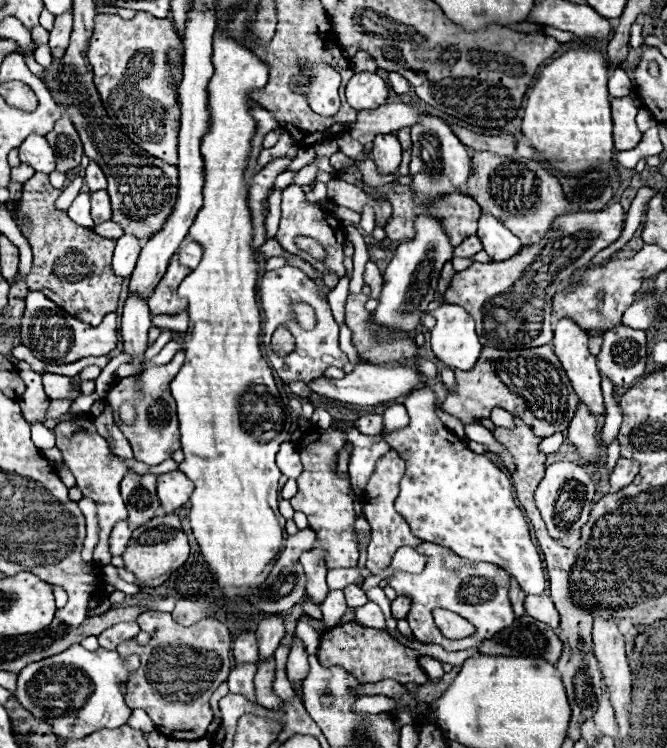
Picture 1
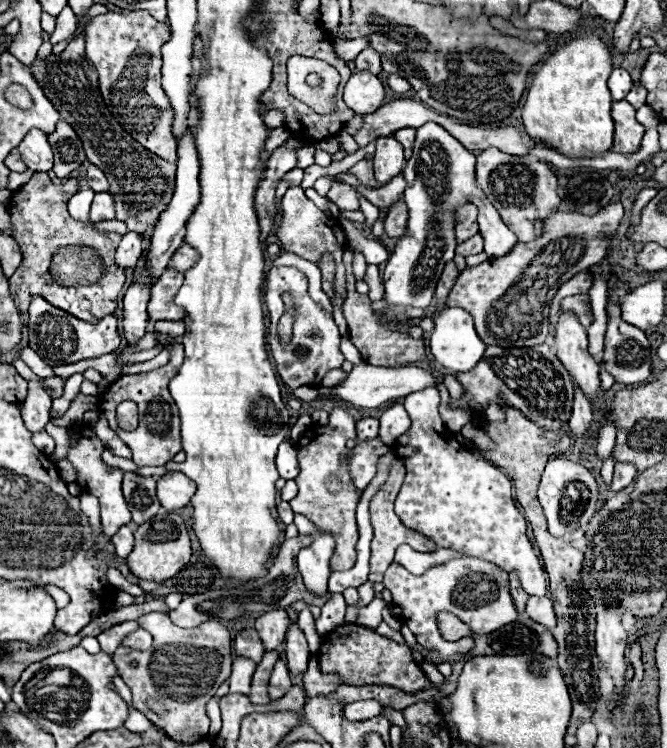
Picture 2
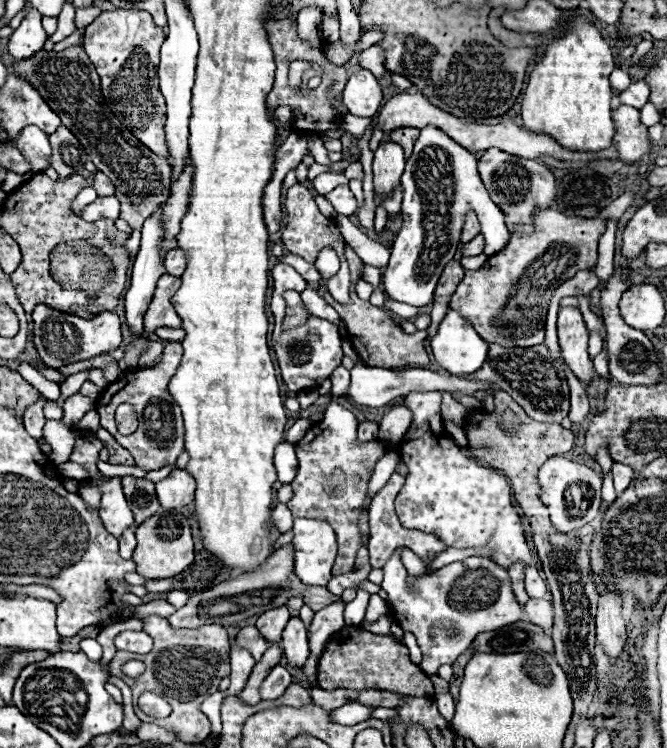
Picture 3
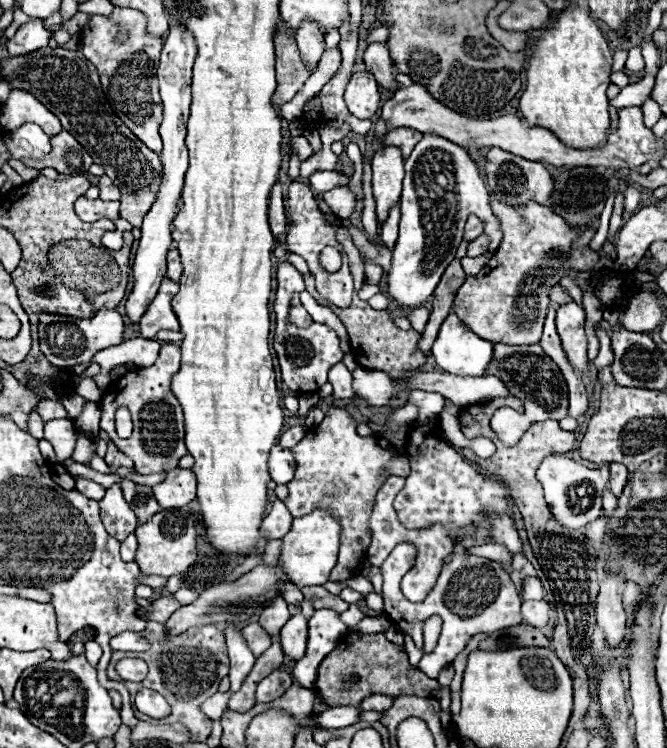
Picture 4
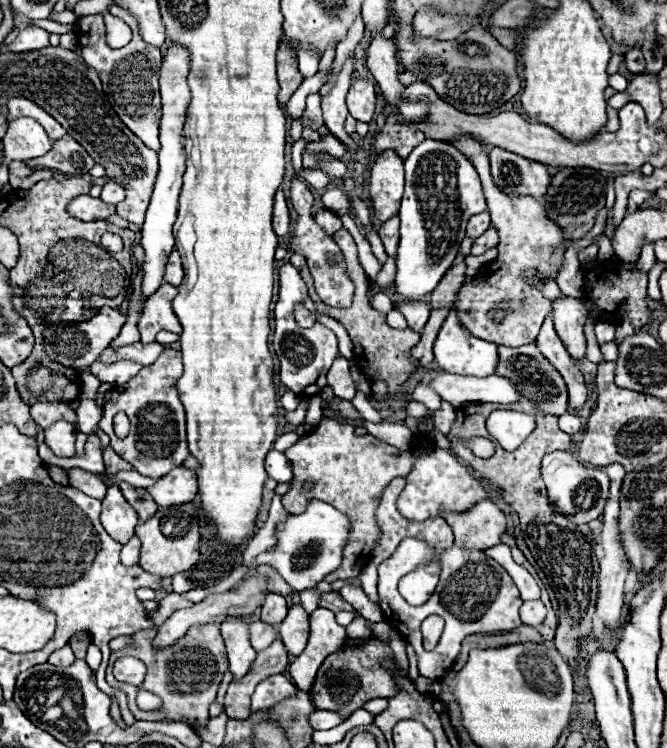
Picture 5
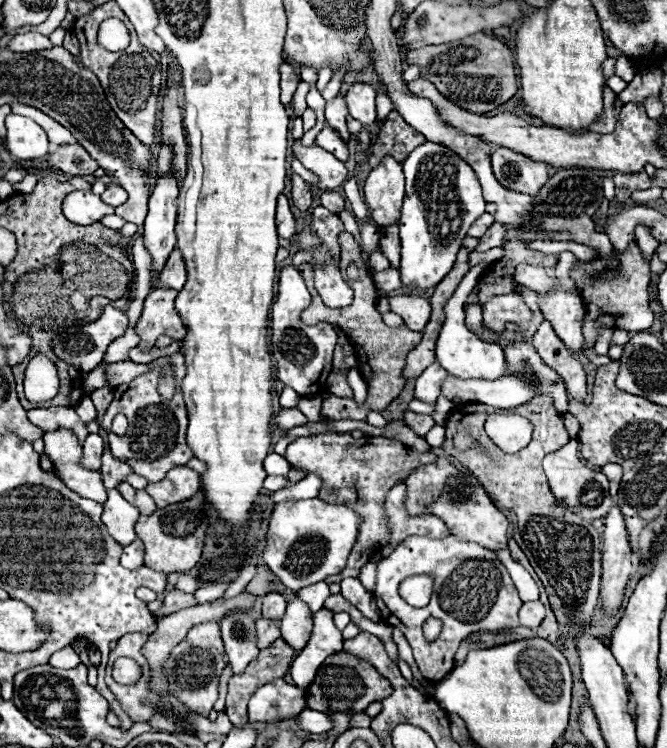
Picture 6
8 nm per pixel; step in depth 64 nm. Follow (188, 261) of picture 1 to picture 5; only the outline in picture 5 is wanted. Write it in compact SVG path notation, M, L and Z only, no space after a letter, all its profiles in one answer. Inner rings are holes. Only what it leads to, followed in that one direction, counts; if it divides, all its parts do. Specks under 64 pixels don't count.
M174 250L170 254L168 264L166 264L166 272L164 272L162 282L172 284L172 286L180 286L182 284L182 278L184 278L184 268L182 268L182 262L180 262L180 254Z

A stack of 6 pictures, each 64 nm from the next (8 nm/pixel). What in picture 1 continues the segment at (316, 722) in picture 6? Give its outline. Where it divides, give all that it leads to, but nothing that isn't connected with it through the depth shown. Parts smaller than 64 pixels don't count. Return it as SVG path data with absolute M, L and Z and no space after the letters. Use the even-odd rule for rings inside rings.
M364 696L352 704L352 712L356 714L380 714L396 708L396 702L388 696Z

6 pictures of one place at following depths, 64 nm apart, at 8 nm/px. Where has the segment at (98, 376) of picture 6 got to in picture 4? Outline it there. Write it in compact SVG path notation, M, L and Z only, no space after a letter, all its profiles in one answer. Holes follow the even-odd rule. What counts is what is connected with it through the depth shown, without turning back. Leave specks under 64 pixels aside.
M82 378L78 388L76 388L76 394L86 398L86 400L94 400L94 402L98 402L102 398L102 392L100 392L100 388L96 386L96 382L92 378Z

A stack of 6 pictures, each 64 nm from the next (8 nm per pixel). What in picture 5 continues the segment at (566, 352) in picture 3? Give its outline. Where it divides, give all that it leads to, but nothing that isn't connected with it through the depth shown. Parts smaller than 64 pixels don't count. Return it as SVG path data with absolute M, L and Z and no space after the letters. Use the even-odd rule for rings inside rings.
M562 296L552 302L552 320L554 328L564 342L566 350L574 360L584 358L586 352L586 338L584 338L584 324L588 320L588 310L580 298Z

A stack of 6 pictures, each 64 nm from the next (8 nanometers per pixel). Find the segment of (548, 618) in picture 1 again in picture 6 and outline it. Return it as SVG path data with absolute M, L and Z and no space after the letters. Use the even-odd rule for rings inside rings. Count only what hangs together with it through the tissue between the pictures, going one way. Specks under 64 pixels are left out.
M540 600L536 602L526 602L522 608L520 608L520 624L522 626L528 626L528 628L538 628L540 622L544 620L544 604Z

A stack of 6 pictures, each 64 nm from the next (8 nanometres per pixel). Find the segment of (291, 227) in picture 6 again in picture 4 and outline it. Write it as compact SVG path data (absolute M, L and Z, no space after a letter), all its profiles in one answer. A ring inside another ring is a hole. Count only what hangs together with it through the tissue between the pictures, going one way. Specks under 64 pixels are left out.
M276 184L272 188L272 192L270 192L270 210L268 210L268 216L270 216L272 232L276 236L284 234L286 232L286 212L284 212L284 198L282 198L280 184Z

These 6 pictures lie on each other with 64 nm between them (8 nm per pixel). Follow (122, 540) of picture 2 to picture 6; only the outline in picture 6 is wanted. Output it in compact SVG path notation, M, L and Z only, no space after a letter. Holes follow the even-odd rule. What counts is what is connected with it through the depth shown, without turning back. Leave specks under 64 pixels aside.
M134 540L130 546L126 546L120 562L128 570L142 568L144 566L144 542L142 540Z

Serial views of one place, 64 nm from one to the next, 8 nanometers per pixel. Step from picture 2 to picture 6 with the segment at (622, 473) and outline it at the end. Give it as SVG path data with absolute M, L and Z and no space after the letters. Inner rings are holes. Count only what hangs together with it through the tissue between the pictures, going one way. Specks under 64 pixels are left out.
M606 464L606 466L602 466L602 472L610 480L610 494L616 496L618 488L620 488L620 480L622 480L622 468L618 464Z

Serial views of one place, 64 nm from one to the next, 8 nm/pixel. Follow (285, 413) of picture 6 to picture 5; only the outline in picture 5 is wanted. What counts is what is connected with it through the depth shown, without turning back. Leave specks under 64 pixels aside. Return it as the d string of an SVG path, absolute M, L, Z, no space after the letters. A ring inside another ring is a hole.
M304 400L300 402L300 406L298 406L296 410L284 414L286 424L292 424L292 426L300 426L300 424L304 424L304 418L306 418L306 402L304 402Z

